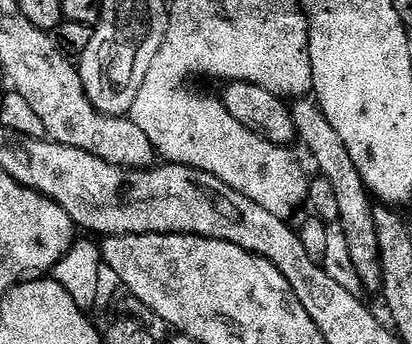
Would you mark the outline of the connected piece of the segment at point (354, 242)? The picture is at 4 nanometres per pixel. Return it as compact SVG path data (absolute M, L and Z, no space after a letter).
M300 98L291 105L292 118L296 127L297 141L308 147L312 160L316 163L316 172L325 176L334 186L334 195L338 197L338 224L346 236L347 249L350 259L361 279L361 286L365 293L379 293L383 289L382 258L378 250L378 230L374 230L373 197L367 186L362 182L362 174L358 174L358 166L350 158L346 146L342 146L342 138L338 138L334 126L326 122L326 114L319 104L312 98Z

